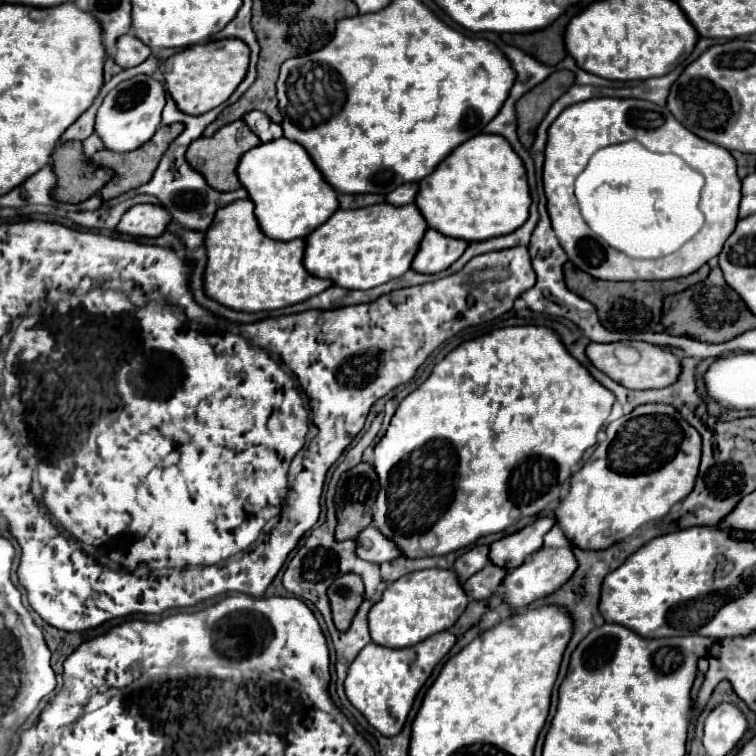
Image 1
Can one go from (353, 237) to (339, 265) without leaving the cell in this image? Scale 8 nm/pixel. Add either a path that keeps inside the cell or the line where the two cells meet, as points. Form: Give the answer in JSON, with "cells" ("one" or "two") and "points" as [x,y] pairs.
{"cells":"one","points":[[333,240],[344,259]]}

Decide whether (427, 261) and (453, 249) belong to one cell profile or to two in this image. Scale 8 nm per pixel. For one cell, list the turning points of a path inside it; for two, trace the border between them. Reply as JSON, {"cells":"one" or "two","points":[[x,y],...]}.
{"cells":"one","points":[[428,252],[445,259]]}

